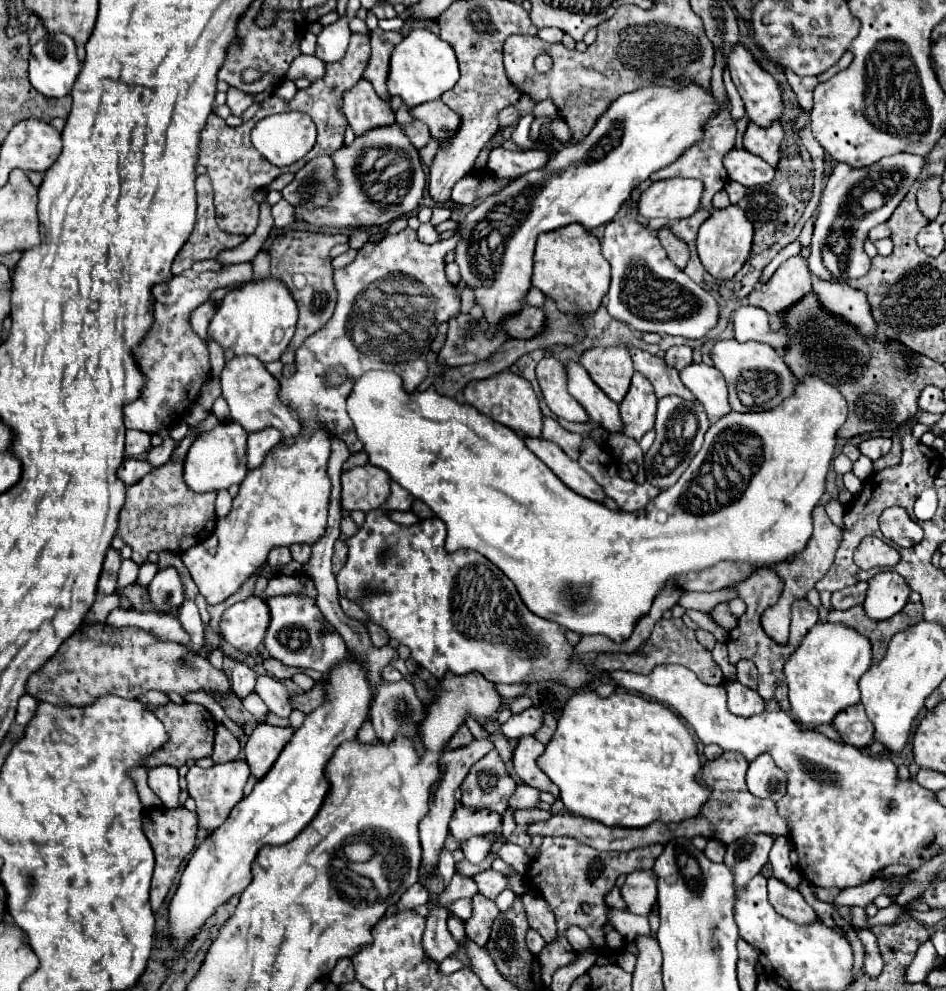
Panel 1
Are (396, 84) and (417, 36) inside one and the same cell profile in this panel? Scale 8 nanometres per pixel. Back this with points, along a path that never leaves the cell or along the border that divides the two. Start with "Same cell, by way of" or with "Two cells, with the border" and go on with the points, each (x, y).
Same cell, by way of (409, 75)

